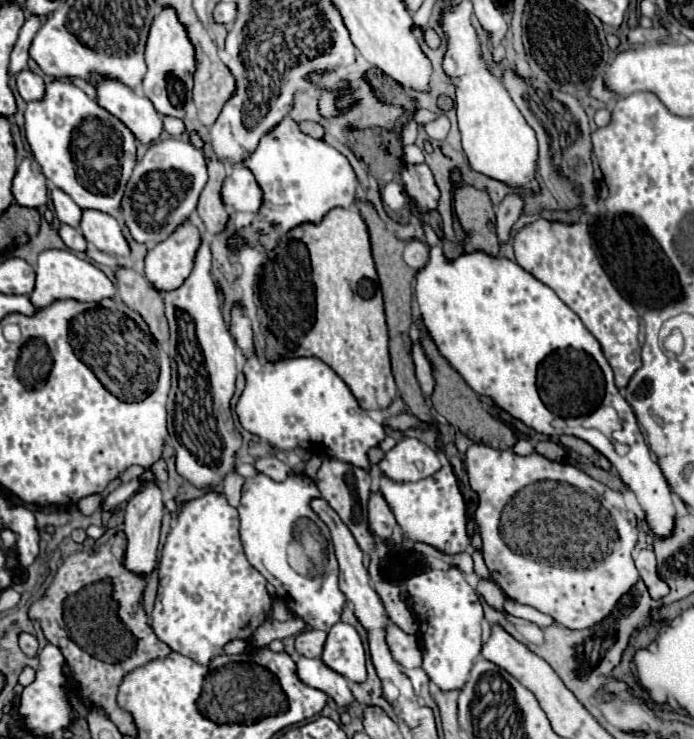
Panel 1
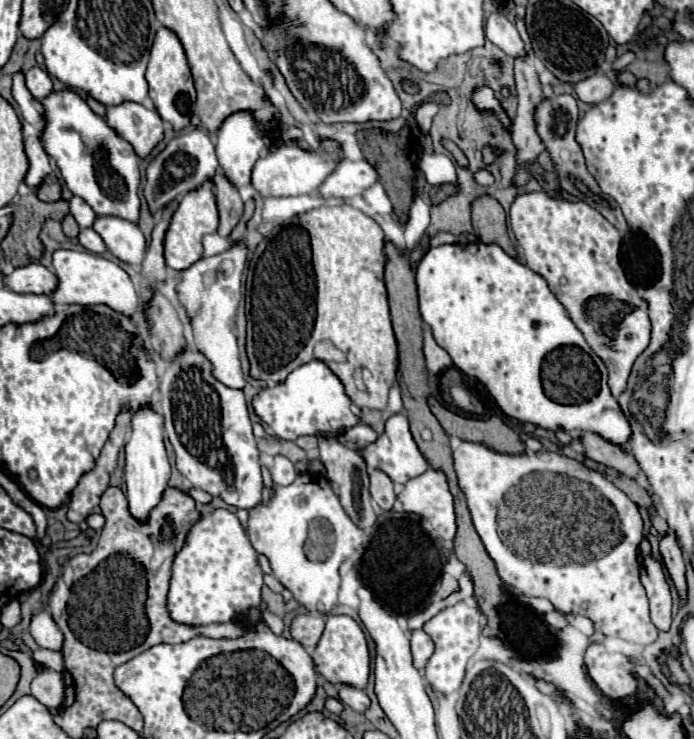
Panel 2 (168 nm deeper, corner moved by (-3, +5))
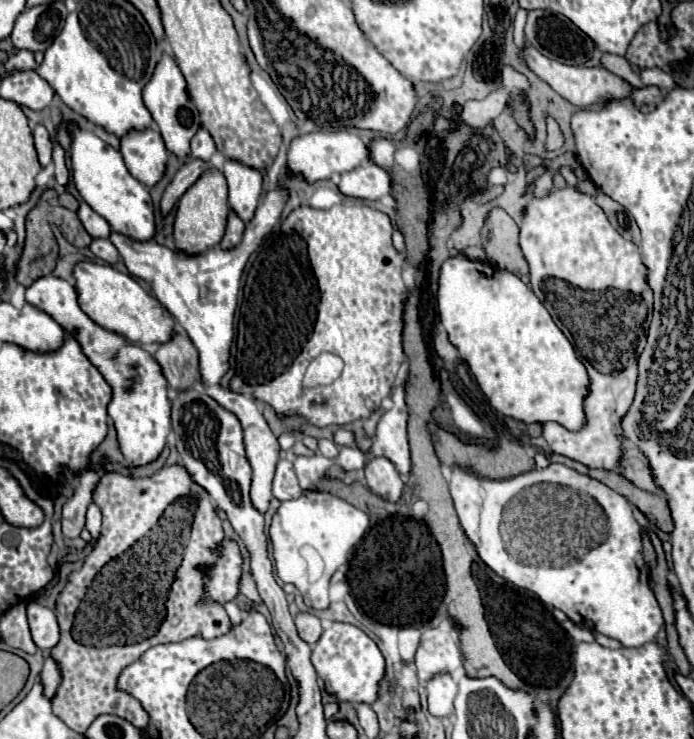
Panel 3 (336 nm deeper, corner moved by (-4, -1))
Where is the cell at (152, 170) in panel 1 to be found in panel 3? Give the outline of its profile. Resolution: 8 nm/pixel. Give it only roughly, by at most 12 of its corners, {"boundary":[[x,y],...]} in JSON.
{"boundary":[[205,128],[191,140],[191,156],[209,160],[215,142]]}

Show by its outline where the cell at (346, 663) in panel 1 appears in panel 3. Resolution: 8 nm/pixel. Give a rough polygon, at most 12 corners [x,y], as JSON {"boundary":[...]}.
{"boundary":[[333,622],[311,662],[325,690],[373,704],[385,658],[357,626]]}

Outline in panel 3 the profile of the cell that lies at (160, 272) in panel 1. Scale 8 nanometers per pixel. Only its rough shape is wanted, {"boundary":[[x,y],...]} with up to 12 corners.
{"boundary":[[209,168],[179,198],[175,248],[203,252],[225,234],[225,176]]}

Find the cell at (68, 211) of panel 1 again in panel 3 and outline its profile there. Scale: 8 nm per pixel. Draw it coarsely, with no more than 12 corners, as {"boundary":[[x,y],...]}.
{"boundary":[[81,202],[77,214],[93,238],[109,238],[109,222]]}

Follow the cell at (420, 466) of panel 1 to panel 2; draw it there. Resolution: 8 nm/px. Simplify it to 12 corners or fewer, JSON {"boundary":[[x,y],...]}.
{"boundary":[[390,416],[386,432],[362,448],[368,468],[404,484],[430,468],[408,418]]}

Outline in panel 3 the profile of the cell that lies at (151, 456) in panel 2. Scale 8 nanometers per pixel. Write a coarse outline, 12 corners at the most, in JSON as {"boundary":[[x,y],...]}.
{"boundary":[[43,276],[27,302],[73,334],[113,390],[107,414],[127,466],[171,430],[159,362],[93,322],[77,290]]}

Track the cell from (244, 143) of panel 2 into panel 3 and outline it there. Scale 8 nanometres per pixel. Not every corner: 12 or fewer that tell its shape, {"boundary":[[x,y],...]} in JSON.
{"boundary":[[227,160],[229,206],[249,222],[261,196],[261,172]]}

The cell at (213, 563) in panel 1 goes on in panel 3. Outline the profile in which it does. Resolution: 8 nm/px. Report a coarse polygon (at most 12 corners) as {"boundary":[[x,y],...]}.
{"boundary":[[223,540],[219,562],[207,570],[207,598],[239,594],[241,552]]}

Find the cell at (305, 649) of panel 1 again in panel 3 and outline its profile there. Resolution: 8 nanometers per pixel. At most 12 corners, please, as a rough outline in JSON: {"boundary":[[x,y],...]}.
{"boundary":[[309,612],[295,616],[299,636],[315,644],[321,636],[321,622]]}

